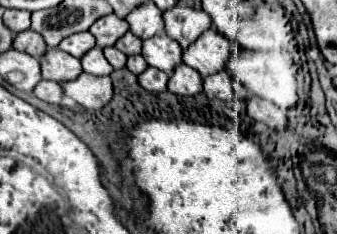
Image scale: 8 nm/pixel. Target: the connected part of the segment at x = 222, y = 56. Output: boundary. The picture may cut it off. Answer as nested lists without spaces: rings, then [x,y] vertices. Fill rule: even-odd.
[[[209,28],[189,48],[183,50],[183,62],[195,68],[201,76],[209,76],[211,72],[225,68],[229,54],[229,40],[223,34],[215,32],[215,28]]]

